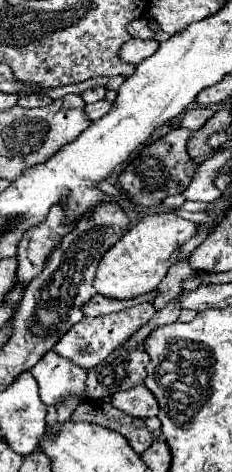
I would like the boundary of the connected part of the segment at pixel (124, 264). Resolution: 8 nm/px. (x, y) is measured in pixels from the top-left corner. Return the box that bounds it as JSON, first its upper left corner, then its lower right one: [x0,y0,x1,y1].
[95,212,197,298]

